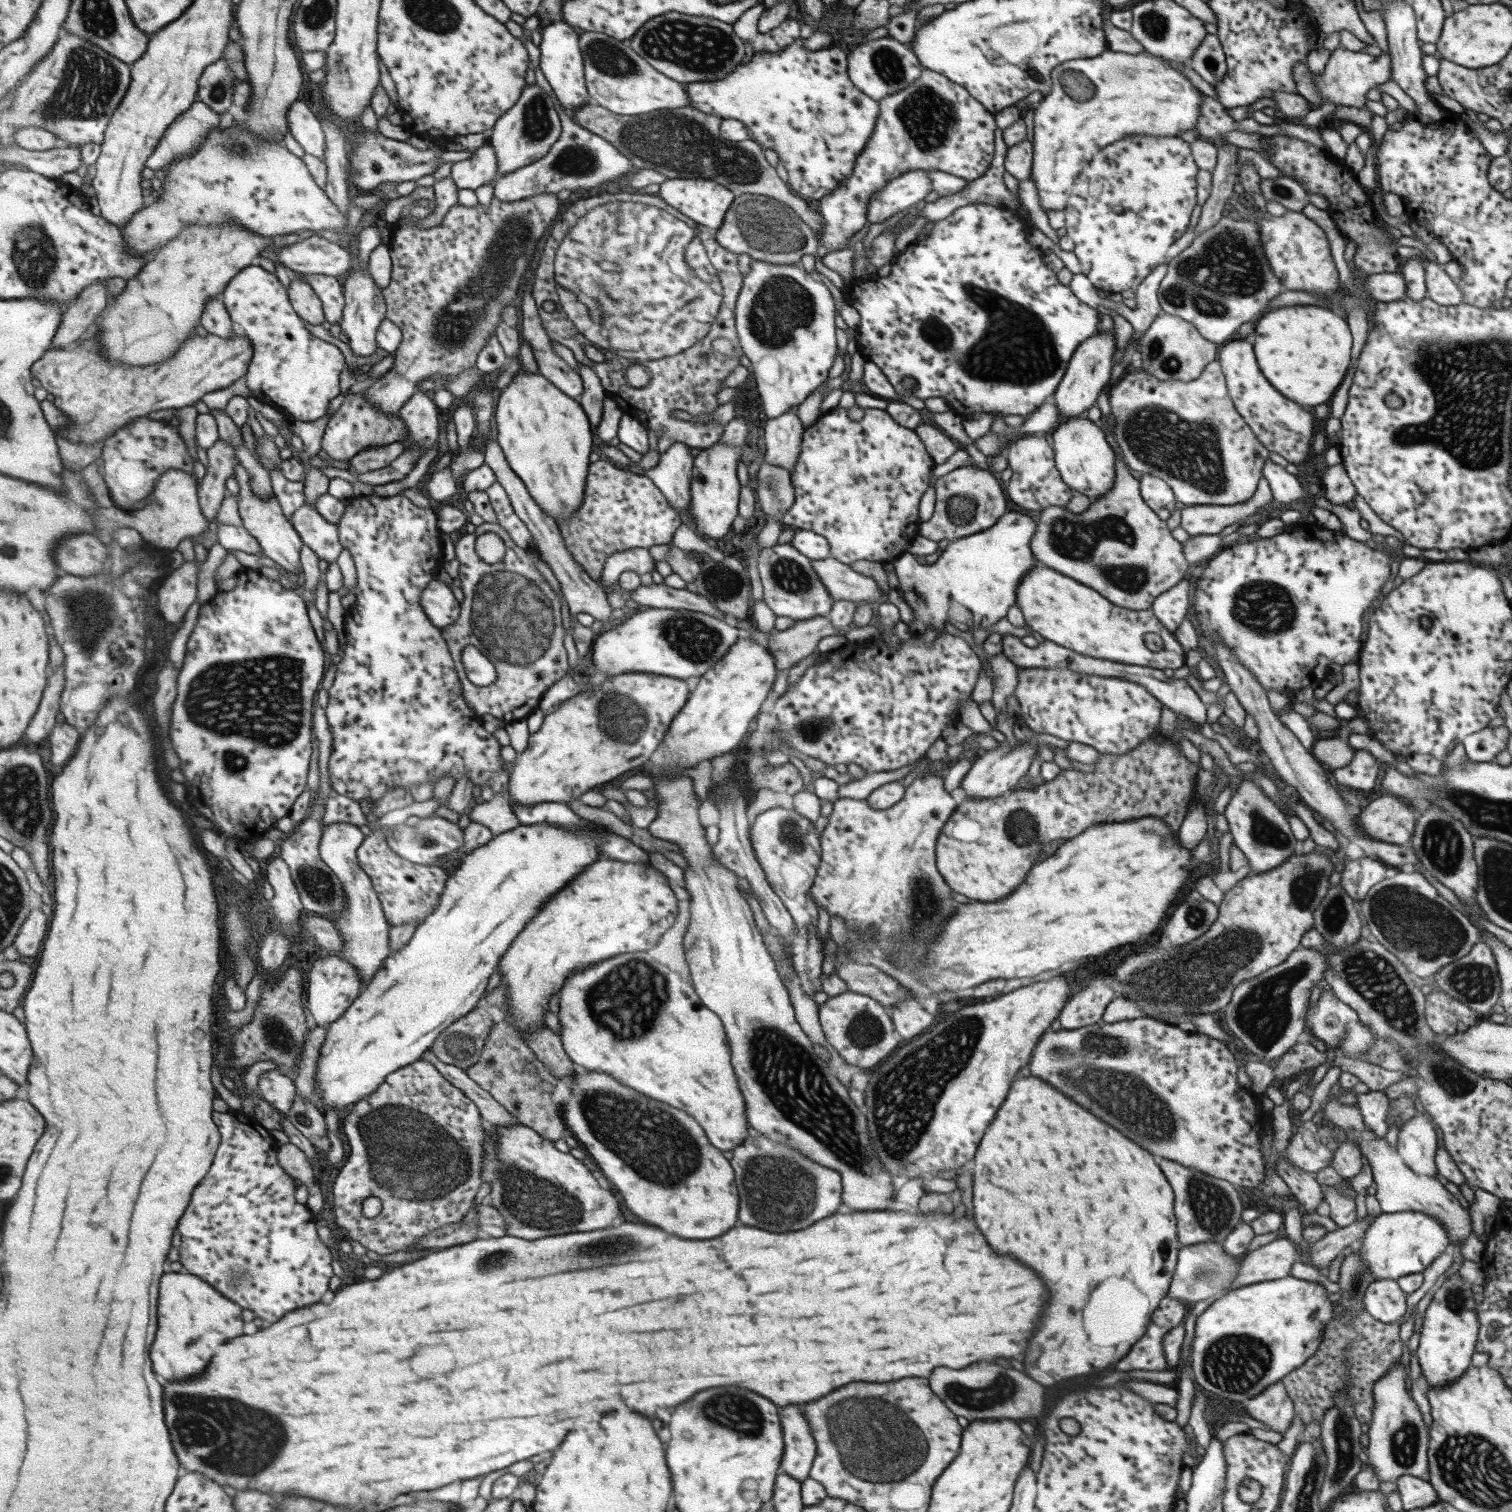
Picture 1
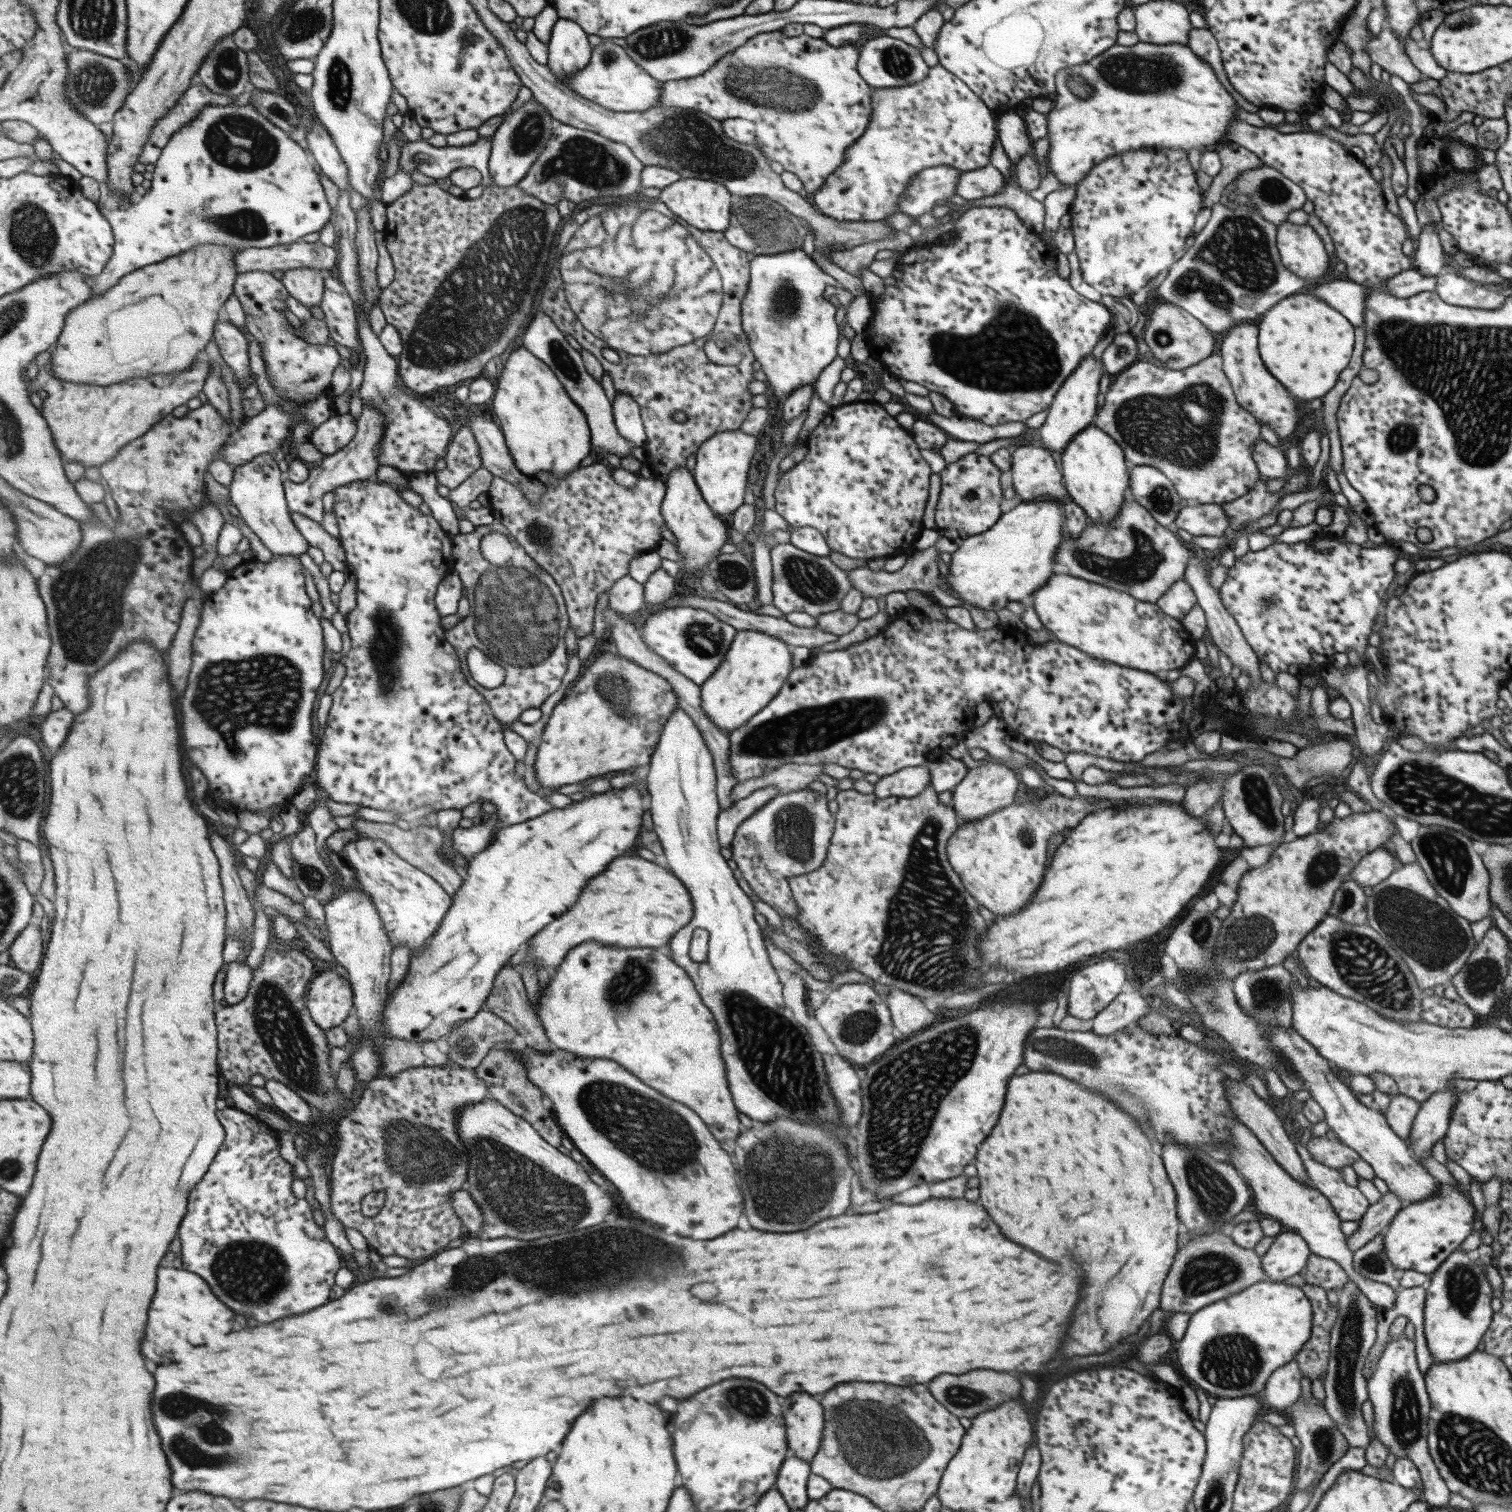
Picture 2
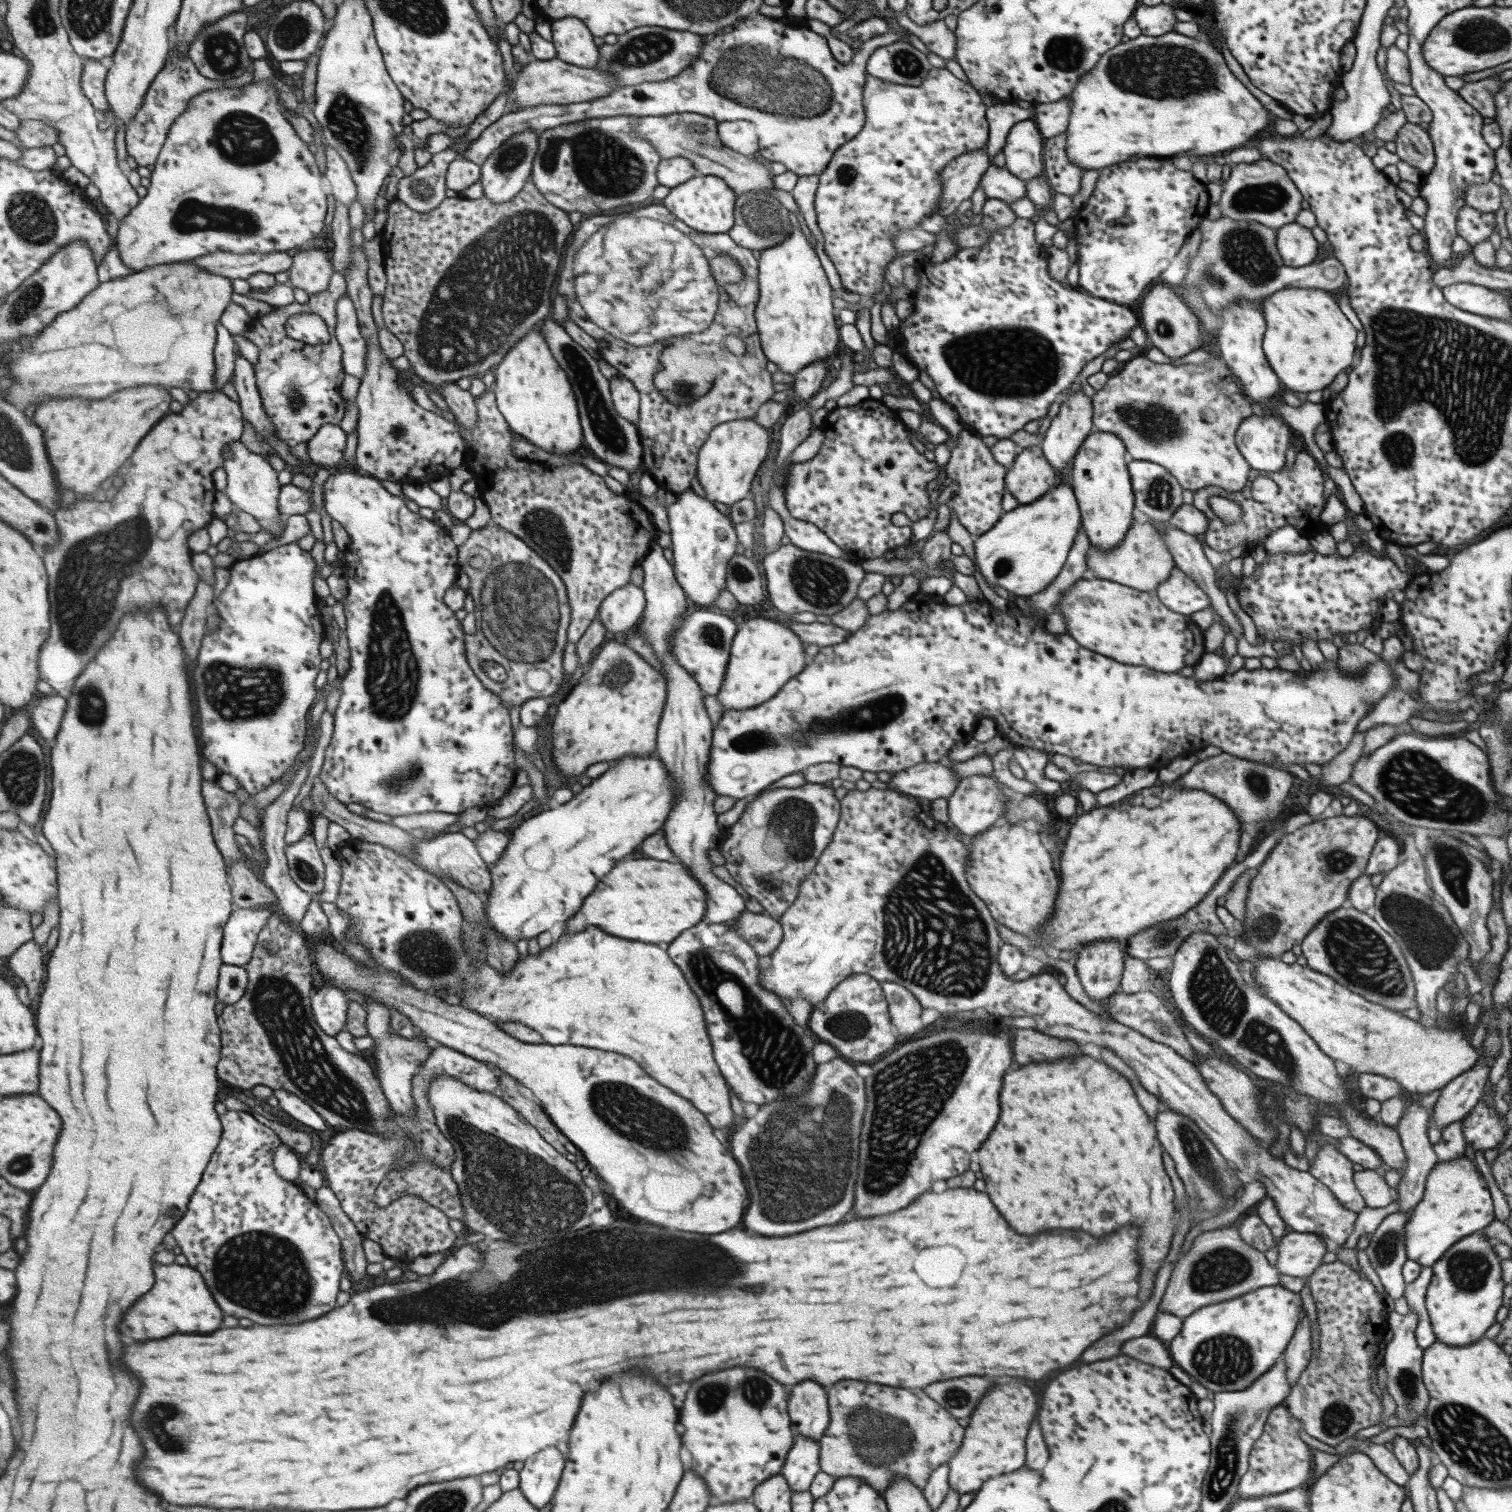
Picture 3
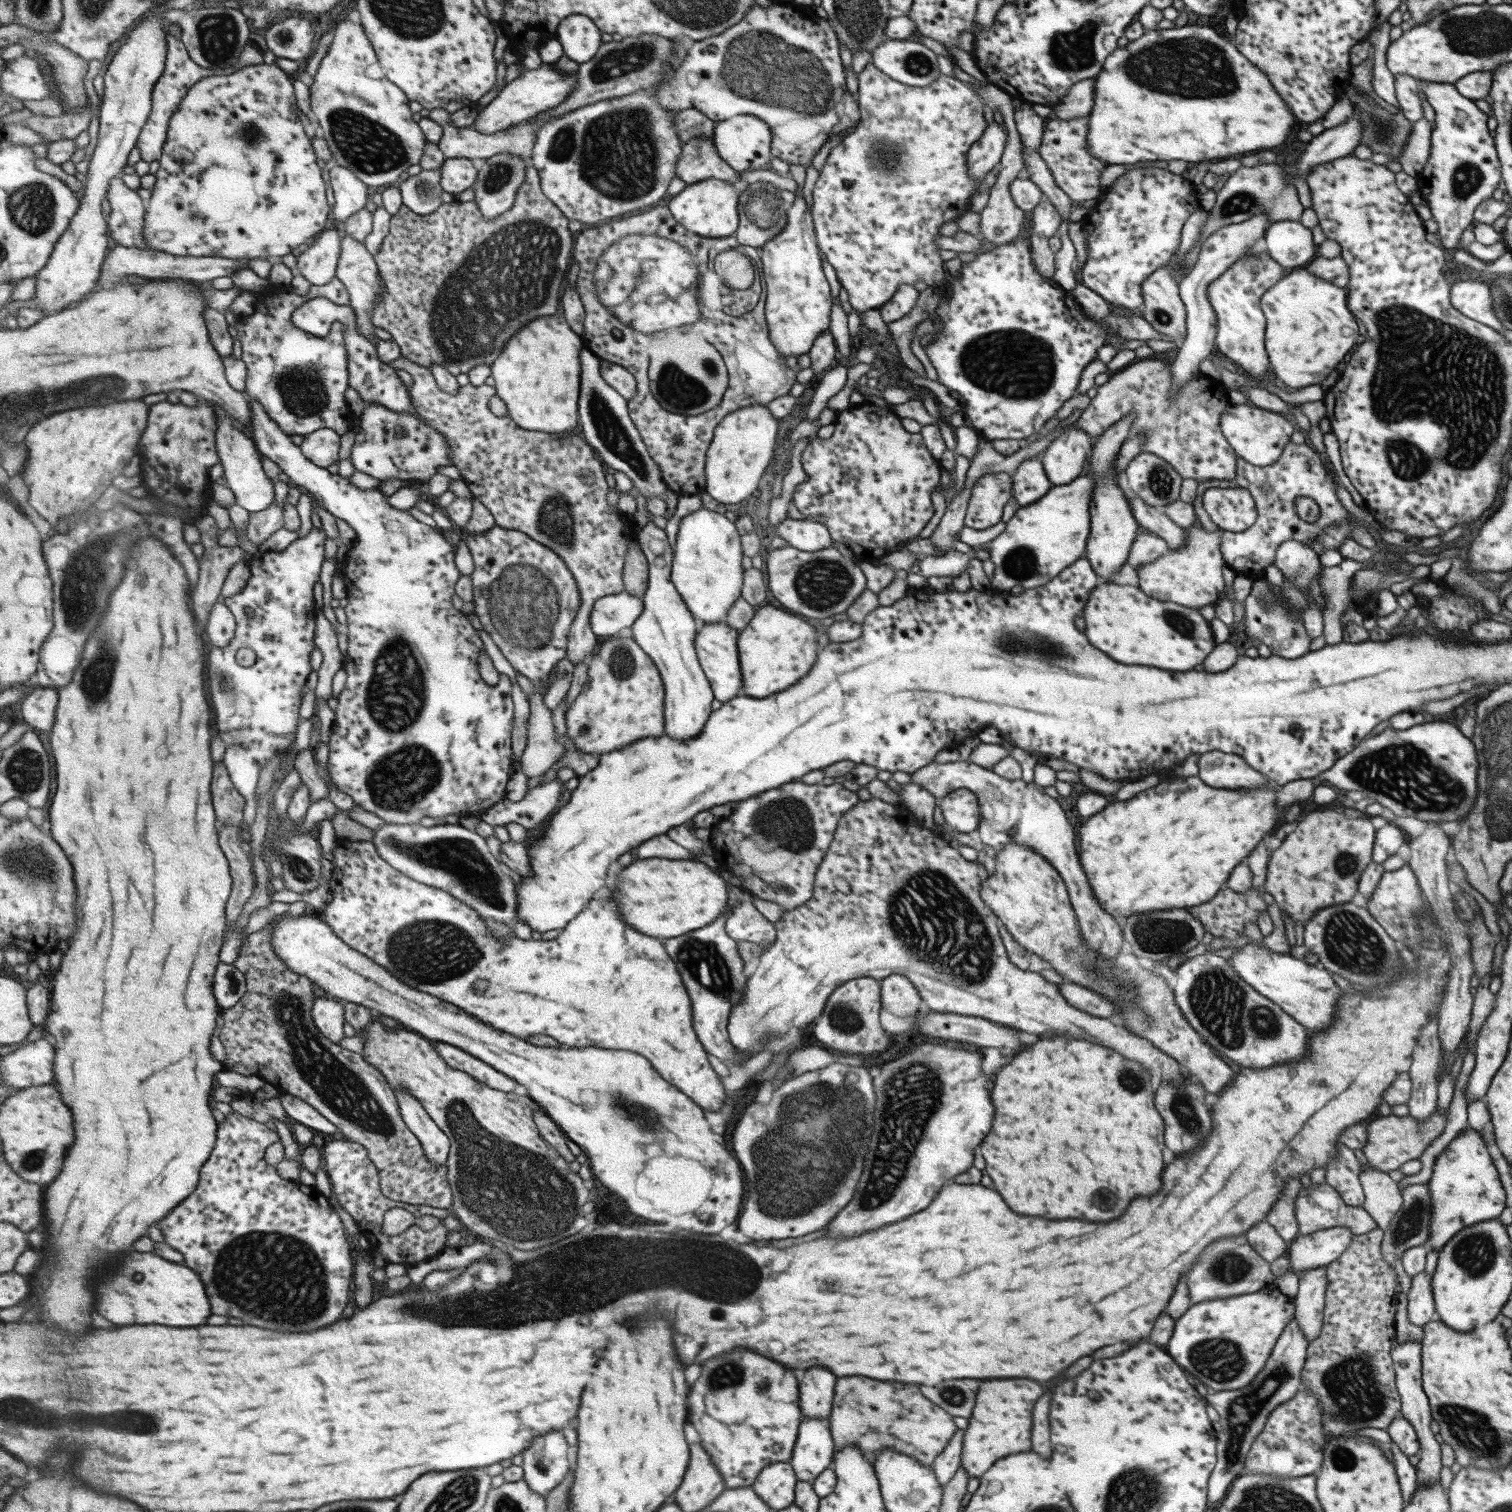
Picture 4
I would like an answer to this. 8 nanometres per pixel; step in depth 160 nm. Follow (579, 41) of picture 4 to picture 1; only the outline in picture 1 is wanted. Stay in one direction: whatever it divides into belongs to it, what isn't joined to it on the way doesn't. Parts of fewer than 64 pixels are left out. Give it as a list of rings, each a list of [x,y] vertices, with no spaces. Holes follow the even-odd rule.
[[[551,18],[550,23],[542,31],[542,43],[539,46],[540,70],[553,88],[561,106],[565,108],[567,113],[572,114],[574,110],[593,102],[585,78],[584,54],[580,45],[580,35],[567,21]]]

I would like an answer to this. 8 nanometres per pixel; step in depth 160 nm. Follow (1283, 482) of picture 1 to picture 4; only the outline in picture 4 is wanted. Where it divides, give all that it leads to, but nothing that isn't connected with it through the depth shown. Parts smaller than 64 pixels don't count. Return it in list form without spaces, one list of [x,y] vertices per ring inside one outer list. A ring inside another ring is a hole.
[[[1235,398],[1221,412],[1219,426],[1223,438],[1236,456],[1244,458],[1249,464],[1265,466],[1271,464],[1281,454],[1284,444],[1290,440],[1294,429],[1287,419],[1281,414],[1257,408]]]

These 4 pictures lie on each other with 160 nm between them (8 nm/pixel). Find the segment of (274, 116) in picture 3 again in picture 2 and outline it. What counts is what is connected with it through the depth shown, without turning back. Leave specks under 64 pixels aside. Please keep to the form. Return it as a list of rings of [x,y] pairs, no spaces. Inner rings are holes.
[[[251,102],[243,106],[230,105],[209,105],[201,110],[195,121],[191,121],[185,125],[178,133],[173,135],[172,141],[165,146],[164,152],[160,160],[155,165],[154,177],[152,178],[151,188],[143,196],[139,203],[133,204],[124,209],[117,209],[105,202],[98,204],[101,211],[112,223],[116,244],[114,245],[114,253],[103,273],[99,274],[92,280],[93,292],[92,296],[100,295],[107,292],[113,286],[117,286],[121,278],[128,276],[133,271],[144,269],[147,266],[163,262],[173,256],[180,256],[189,250],[196,248],[201,244],[220,244],[221,246],[234,246],[234,248],[273,248],[277,245],[291,244],[300,242],[303,236],[313,234],[313,232],[321,232],[327,226],[327,222],[331,222],[333,218],[333,207],[327,202],[326,191],[323,190],[323,183],[319,180],[319,170],[315,170],[315,162],[311,154],[301,148],[295,140],[289,138],[289,132],[277,126],[269,117],[258,111],[258,108]]]

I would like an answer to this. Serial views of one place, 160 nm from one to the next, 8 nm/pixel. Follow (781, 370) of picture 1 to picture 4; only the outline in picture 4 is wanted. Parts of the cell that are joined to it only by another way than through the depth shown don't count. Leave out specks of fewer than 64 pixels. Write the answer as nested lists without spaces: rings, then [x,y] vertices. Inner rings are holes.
[[[786,222],[772,239],[760,246],[762,278],[764,279],[763,292],[766,294],[766,298],[763,300],[764,317],[770,341],[776,351],[784,357],[798,357],[807,353],[817,335],[826,331],[829,324],[828,316],[832,305],[830,287],[821,269],[819,254],[817,254],[817,262],[813,262],[813,258],[809,258],[809,250],[813,250],[813,246],[809,246],[809,242],[805,242],[805,238],[809,238],[809,230],[805,230],[805,226],[801,226],[801,230],[797,230],[797,226],[789,226],[789,222]]]

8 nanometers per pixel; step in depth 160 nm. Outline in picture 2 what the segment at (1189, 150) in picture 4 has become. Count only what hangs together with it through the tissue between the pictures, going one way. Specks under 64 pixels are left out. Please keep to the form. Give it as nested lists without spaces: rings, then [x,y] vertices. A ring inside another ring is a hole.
[[[1137,41],[1133,46],[1110,46],[1107,50],[1098,54],[1095,58],[1061,68],[1060,72],[1054,77],[1054,85],[1056,86],[1056,102],[1053,102],[1051,109],[1047,113],[1047,137],[1048,151],[1046,154],[1047,168],[1049,172],[1059,180],[1059,184],[1064,188],[1074,187],[1076,184],[1089,173],[1093,166],[1097,165],[1105,159],[1127,151],[1137,150],[1157,150],[1157,149],[1179,149],[1181,151],[1189,151],[1192,148],[1199,149],[1201,146],[1211,146],[1223,140],[1226,136],[1228,124],[1236,118],[1235,110],[1237,103],[1229,94],[1229,91],[1221,84],[1217,78],[1215,71],[1210,68],[1208,62],[1199,58],[1186,44],[1171,43],[1171,44],[1149,44],[1148,42]]]

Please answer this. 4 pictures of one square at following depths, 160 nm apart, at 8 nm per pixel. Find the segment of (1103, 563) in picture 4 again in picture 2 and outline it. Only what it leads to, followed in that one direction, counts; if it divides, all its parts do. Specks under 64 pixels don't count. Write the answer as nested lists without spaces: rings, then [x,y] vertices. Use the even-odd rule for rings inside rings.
[[[1087,425],[1068,442],[1061,452],[1063,486],[1068,500],[1083,510],[1087,520],[1095,524],[1108,524],[1120,513],[1123,492],[1127,488],[1123,451],[1108,434],[1093,425]]]

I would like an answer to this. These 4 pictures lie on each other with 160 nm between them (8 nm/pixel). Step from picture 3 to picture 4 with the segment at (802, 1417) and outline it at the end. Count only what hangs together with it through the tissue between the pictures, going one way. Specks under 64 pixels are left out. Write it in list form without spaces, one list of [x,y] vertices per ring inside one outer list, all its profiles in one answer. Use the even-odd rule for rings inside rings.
[[[813,1366],[803,1372],[799,1380],[798,1396],[803,1419],[827,1418],[832,1405],[833,1386],[835,1386],[835,1376],[823,1366]]]

